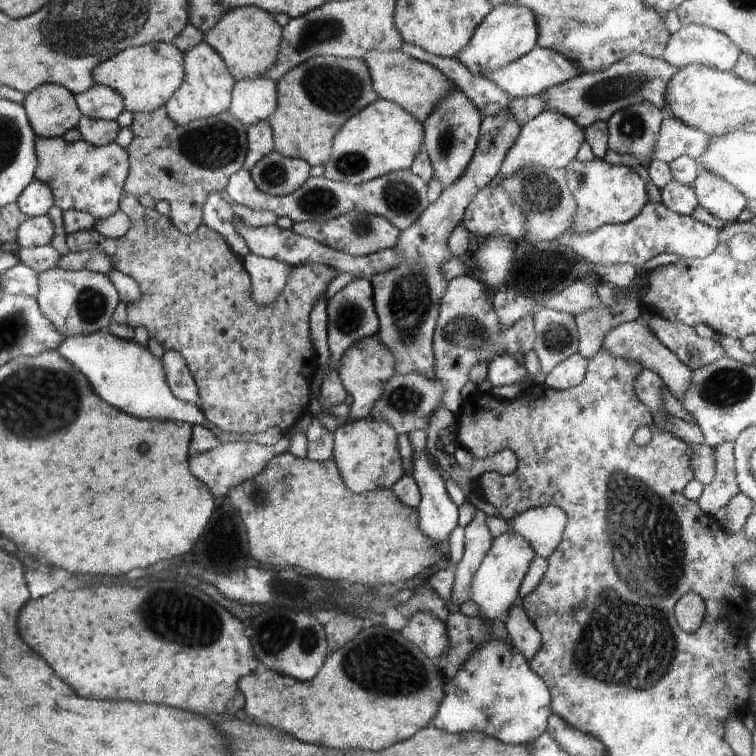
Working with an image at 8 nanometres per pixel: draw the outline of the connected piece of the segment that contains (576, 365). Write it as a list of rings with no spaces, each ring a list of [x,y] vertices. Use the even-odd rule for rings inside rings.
[[[579,351],[563,360],[546,375],[545,384],[558,390],[578,386],[586,376],[588,359]]]

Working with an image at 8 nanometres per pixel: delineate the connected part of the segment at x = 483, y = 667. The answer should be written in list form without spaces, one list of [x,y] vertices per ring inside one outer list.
[[[490,638],[488,644],[482,644],[482,648],[474,650],[472,658],[468,658],[468,662],[456,672],[456,676],[446,679],[445,690],[441,709],[434,718],[434,726],[440,730],[450,730],[450,734],[482,732],[512,746],[529,745],[546,732],[549,718],[553,714],[553,698],[544,680],[530,668],[527,660],[516,647],[510,648],[506,642],[500,642],[496,638]]]

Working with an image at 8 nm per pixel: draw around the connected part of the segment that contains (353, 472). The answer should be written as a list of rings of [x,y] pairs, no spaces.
[[[364,417],[337,426],[334,431],[334,458],[342,470],[346,487],[356,494],[388,489],[404,476],[398,452],[398,434],[386,420]]]

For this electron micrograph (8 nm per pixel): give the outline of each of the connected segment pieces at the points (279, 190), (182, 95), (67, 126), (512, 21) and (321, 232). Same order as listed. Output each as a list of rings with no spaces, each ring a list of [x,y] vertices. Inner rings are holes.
[[[274,150],[268,156],[263,156],[262,160],[258,160],[249,173],[252,176],[254,184],[261,190],[269,195],[277,197],[284,197],[295,190],[301,188],[310,177],[311,166],[309,162],[298,158],[286,157],[280,154],[277,150]]]
[[[205,40],[194,44],[185,54],[185,81],[165,104],[169,118],[182,126],[202,118],[224,113],[232,104],[236,79],[224,59]]]
[[[42,85],[28,94],[25,106],[40,137],[65,137],[81,125],[82,111],[77,95],[67,86]]]
[[[496,6],[494,14],[482,21],[482,30],[478,30],[478,38],[470,42],[457,59],[461,66],[467,67],[472,74],[481,75],[490,70],[500,70],[519,58],[525,57],[537,47],[540,31],[533,10],[525,6]]]
[[[352,210],[341,217],[329,221],[293,223],[293,231],[300,236],[316,240],[318,244],[342,251],[352,256],[364,256],[381,252],[384,249],[395,248],[400,241],[401,231],[389,219],[375,213]]]

